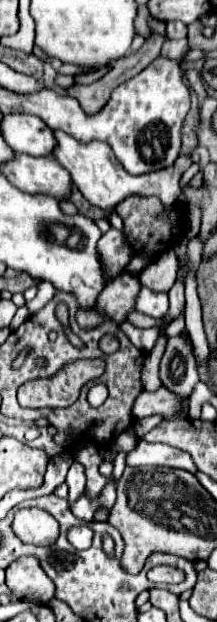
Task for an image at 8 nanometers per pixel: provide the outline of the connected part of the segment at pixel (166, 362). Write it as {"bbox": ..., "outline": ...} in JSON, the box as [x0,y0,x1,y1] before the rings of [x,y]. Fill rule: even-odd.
{"bbox":[161,333,199,417],"outline":[[[181,333],[171,337],[167,341],[167,349],[161,359],[161,381],[165,387],[181,395],[185,417],[187,417],[187,397],[193,385],[199,381],[193,359],[193,347],[187,341],[189,339],[181,339]]]}

